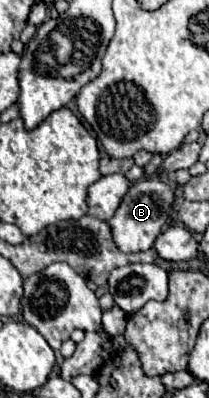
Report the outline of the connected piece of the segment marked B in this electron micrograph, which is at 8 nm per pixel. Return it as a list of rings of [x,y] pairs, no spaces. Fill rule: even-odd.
[[[159,179],[135,181],[129,187],[129,191],[125,193],[113,219],[109,219],[111,235],[113,235],[113,241],[117,243],[117,247],[123,253],[141,253],[141,251],[151,249],[151,245],[157,239],[157,235],[161,233],[163,225],[169,223],[173,201],[175,201],[175,193],[163,181],[159,181]]]

